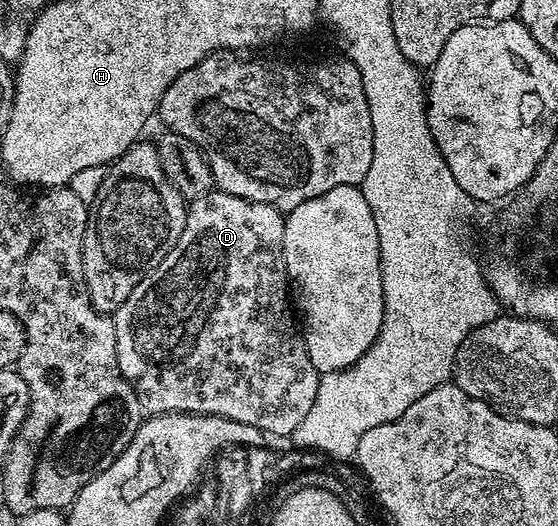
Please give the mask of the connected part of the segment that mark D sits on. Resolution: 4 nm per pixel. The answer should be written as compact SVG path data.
M213 189L191 200L187 208L188 216L182 229L182 237L178 237L178 241L168 250L166 257L162 257L160 264L146 277L142 277L142 281L138 281L134 293L130 293L130 297L126 297L124 304L114 312L118 365L124 378L134 389L141 408L148 415L161 415L171 411L181 411L187 415L217 415L230 421L254 425L268 437L290 437L294 429L302 425L306 413L310 413L310 405L314 405L314 393L318 393L321 372L316 371L314 361L310 361L310 353L304 344L301 328L290 306L290 284L284 264L285 212L274 205L246 201L242 197L234 197L219 189Z

